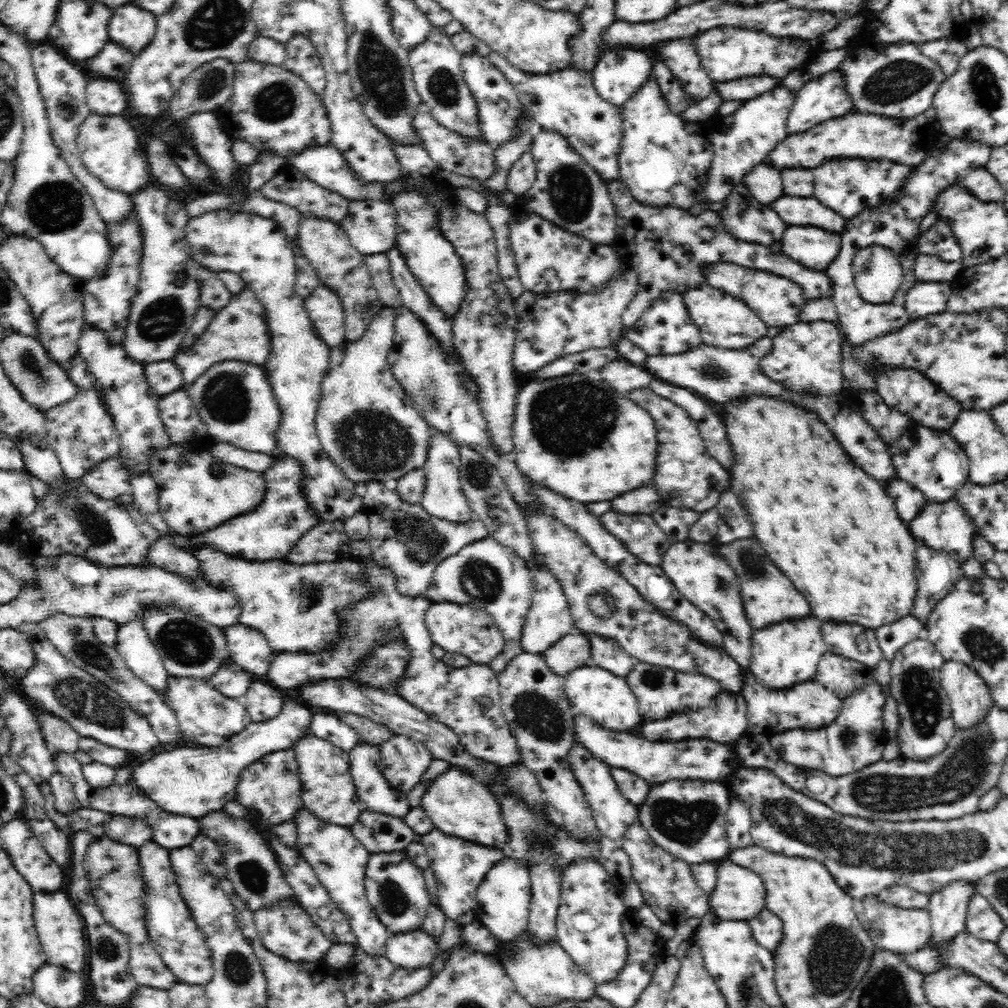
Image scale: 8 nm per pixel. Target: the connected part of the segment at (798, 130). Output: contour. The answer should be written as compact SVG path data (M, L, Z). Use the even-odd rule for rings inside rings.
M838 70L830 72L830 74L822 75L822 78L808 82L803 88L798 90L794 105L786 120L787 136L806 133L807 130L821 122L842 117L851 112L853 112L853 105L849 94L845 92L845 79Z

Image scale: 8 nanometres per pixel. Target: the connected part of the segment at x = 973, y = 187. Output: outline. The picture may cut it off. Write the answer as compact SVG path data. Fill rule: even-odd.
M984 168L971 170L966 176L959 178L957 183L969 190L974 197L983 202L1003 203L1004 188L1002 185Z

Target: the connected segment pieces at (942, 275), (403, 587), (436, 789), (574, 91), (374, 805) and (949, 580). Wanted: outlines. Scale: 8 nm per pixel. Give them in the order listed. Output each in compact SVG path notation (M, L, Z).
M919 254L914 265L914 274L920 282L950 283L964 268L961 261L946 262L938 256Z
M366 483L366 494L362 497L363 507L360 512L364 513L369 520L369 533L367 541L372 548L372 561L380 567L390 569L396 574L396 587L398 593L408 597L418 597L427 593L434 574L434 570L449 556L457 554L464 546L482 540L489 536L485 523L478 520L474 515L466 522L450 522L444 519L437 519L428 514L420 504L410 504L402 501L396 489L388 490L384 483Z
M453 767L437 776L421 799L420 806L443 834L472 841L478 845L502 849L510 840L502 809L494 793L478 778Z
M466 30L450 35L454 48L463 55L475 54L486 57L514 86L524 109L530 111L532 119L542 129L555 130L562 134L570 147L576 151L605 182L619 178L619 152L623 136L622 108L605 102L593 86L590 72L579 72L572 67L551 74L522 72L506 60L506 57L492 50L485 42Z
M360 742L350 750L349 757L351 775L356 785L359 799L363 802L365 808L395 817L405 817L410 812L412 807L407 795L394 788L380 770L379 745Z
M916 541L918 598L913 616L925 629L935 604L940 602L940 599L948 598L950 590L958 582L962 572L960 564L952 555L928 549L922 541Z

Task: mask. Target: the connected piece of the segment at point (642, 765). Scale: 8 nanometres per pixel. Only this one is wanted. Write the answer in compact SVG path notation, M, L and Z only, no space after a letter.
M574 714L574 742L584 747L594 757L598 757L611 768L618 767L637 774L638 777L652 782L690 781L690 780L726 780L740 766L732 748L718 744L706 738L683 741L651 741L640 732L613 731L602 728L597 722L583 714Z

